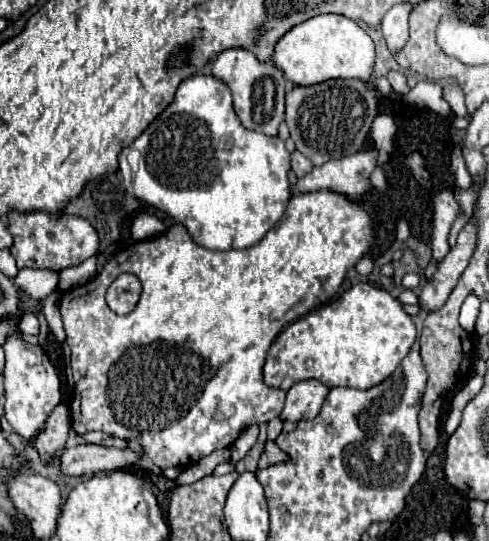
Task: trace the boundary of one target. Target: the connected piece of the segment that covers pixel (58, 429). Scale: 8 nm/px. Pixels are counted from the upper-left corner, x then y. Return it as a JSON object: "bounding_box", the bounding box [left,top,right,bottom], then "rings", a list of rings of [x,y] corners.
{"bounding_box":[35,405,71,465],"rings":[[[57,405],[51,413],[51,417],[47,419],[45,431],[39,433],[39,437],[35,439],[35,449],[41,455],[41,461],[45,461],[47,465],[57,457],[57,453],[63,451],[67,439],[71,433],[71,417],[69,417],[69,409],[67,405]]]}

